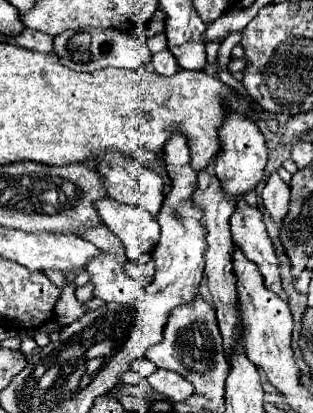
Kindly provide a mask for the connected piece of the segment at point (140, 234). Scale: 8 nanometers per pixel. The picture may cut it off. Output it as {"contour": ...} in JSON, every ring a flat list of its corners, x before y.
{"contour":[[111,196,97,200,95,210,103,224,123,242,129,260,137,260,143,252,153,252,159,242,159,224,147,210,117,202]]}

